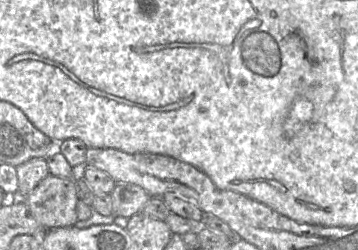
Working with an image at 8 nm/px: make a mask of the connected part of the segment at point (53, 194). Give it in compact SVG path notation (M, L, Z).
M49 174L25 196L31 215L45 229L74 226L79 198L73 177Z

